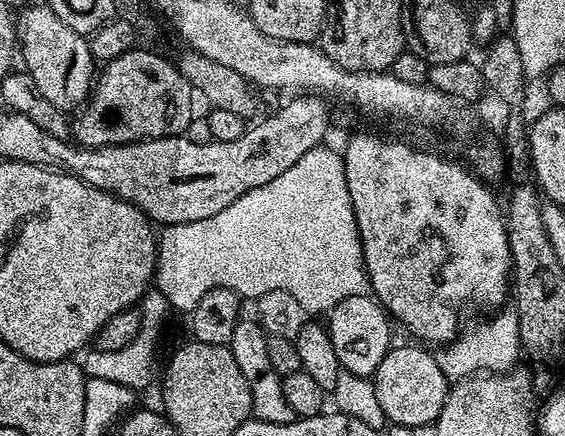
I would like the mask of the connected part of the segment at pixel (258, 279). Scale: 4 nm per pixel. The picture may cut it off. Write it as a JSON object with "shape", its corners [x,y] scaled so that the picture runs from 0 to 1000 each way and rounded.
{"shape":[[[566,333],[547,342],[547,351],[540,351],[540,360],[533,360],[533,369],[526,369],[526,378],[519,378],[519,388],[504,388],[504,397],[497,397],[497,406],[483,406],[483,415],[476,415],[476,424],[441,433],[441,443],[419,452],[419,461],[412,461],[412,470],[398,470],[398,479],[391,479],[391,489],[377,489],[377,498],[363,498],[356,507],[306,511],[290,518],[280,532],[280,592],[274,599],[271,649],[292,677],[310,713],[338,716],[349,700],[349,690],[379,658],[402,658],[407,667],[414,667],[418,677],[432,688],[439,686],[439,690],[455,688],[462,681],[462,672],[476,672],[483,663],[504,663],[504,672],[512,672],[524,686],[526,700],[533,700],[538,718],[550,718],[550,713],[584,718],[596,695],[609,690],[611,683],[651,674],[650,619],[642,612],[642,564],[635,550],[635,528],[625,489],[625,461],[618,452],[618,424],[611,406],[607,360],[598,344],[591,346],[589,339],[579,335]]]}

